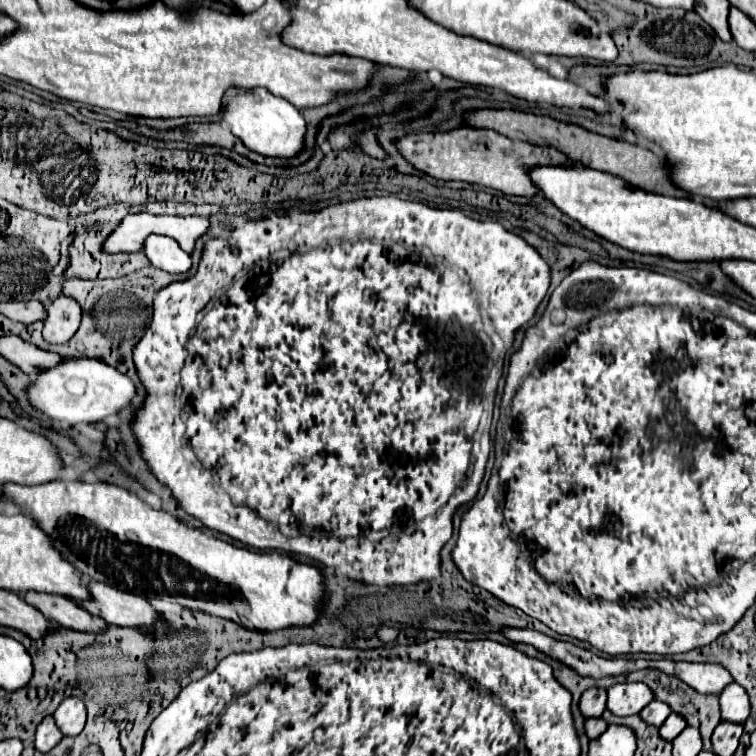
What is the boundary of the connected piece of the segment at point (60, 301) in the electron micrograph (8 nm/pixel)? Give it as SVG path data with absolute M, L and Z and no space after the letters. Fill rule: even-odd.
M60 296L48 306L48 318L44 322L44 340L50 344L68 342L80 326L80 304L70 296Z

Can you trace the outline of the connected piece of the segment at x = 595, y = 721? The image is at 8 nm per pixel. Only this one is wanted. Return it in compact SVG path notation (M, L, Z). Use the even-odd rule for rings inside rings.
M588 718L588 720L586 720L586 726L584 726L588 740L598 738L606 728L608 728L608 724L606 724L602 718Z

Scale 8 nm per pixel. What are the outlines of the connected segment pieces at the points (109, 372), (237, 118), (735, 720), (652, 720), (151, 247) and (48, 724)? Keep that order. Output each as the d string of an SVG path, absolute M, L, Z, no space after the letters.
M68 358L52 370L40 372L36 382L28 388L30 402L52 420L60 420L66 426L96 424L108 416L116 416L136 396L134 382L116 372L116 368L90 358Z
M236 88L228 90L224 96L222 120L230 126L232 134L256 154L270 158L294 158L304 150L304 138L308 132L304 116L288 100L272 96L264 88L256 88L250 92Z
M736 682L726 686L720 694L720 708L722 708L724 722L744 726L744 722L750 716L750 702L748 702L746 690L742 686L738 686Z
M652 700L652 702L640 712L640 718L642 718L646 724L658 728L658 726L662 726L662 722L668 718L668 714L670 714L668 704L658 702L658 700Z
M148 236L148 240L144 242L144 254L152 262L152 266L166 270L170 274L184 274L192 268L190 254L186 254L176 244L176 240L168 236Z
M52 716L44 718L36 730L36 742L34 742L36 750L38 752L50 752L60 740L62 740L62 732L58 730L54 718Z

